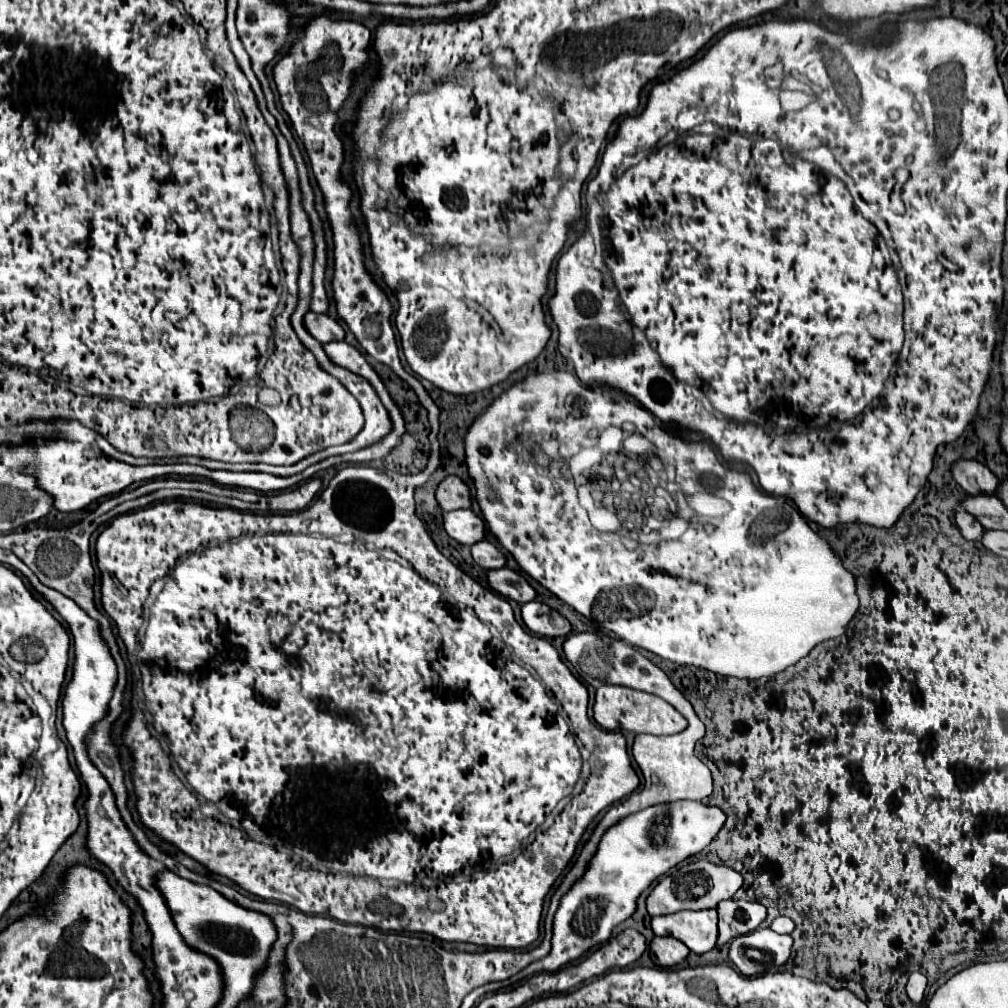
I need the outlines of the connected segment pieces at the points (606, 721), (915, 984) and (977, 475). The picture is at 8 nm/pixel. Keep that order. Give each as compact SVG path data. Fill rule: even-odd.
M602 685L596 691L594 701L594 719L600 727L608 731L632 731L632 733L650 733L650 735L674 735L686 729L686 719L662 697L638 691L624 685Z
M912 973L910 979L908 979L908 985L906 985L906 993L908 997L914 1001L914 1003L920 1003L922 997L924 997L924 989L927 988L928 980L926 975L922 973Z
M958 461L952 465L954 479L970 493L986 493L996 495L996 487L1000 485L1000 479L982 463L978 461Z

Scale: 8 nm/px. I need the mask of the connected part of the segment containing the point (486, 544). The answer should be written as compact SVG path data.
M480 541L472 545L472 557L484 569L502 569L506 567L506 561L508 561L506 553L490 541Z

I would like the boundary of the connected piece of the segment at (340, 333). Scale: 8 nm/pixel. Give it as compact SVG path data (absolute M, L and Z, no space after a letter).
M308 313L304 317L306 329L320 341L320 343L330 343L330 341L342 341L346 337L342 323L328 315L328 313Z

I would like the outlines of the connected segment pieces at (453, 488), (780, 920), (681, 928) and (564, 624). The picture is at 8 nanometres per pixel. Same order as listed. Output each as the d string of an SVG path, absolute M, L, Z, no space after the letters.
M446 477L438 489L436 489L436 499L444 511L456 511L456 509L470 509L472 499L470 499L470 487L460 479L460 477Z
M776 917L774 921L772 921L772 925L770 925L770 929L772 931L776 931L776 933L792 933L794 931L794 921L790 919L790 917Z
M704 909L652 917L652 931L682 941L692 953L708 953L716 947L718 913L716 909Z
M542 601L524 603L522 619L532 633L542 637L566 637L572 633L570 621Z

